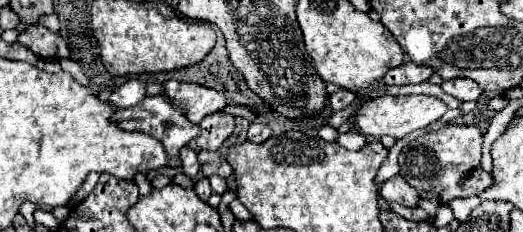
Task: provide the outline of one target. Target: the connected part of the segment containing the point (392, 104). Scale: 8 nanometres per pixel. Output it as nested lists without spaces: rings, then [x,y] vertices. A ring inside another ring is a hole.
[[[410,94],[410,96],[378,96],[368,100],[360,106],[360,110],[354,114],[354,126],[364,136],[392,136],[392,138],[404,138],[414,130],[426,128],[432,122],[438,122],[448,106],[434,96],[424,94]]]

